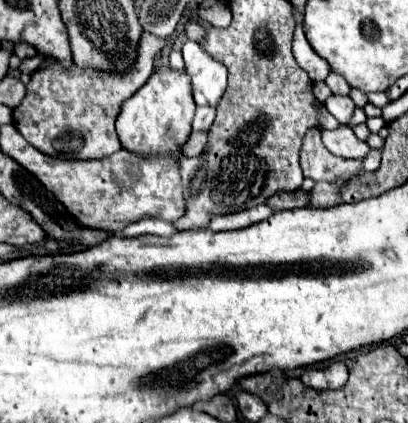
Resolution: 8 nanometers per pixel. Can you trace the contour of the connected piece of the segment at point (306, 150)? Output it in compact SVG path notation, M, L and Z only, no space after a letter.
M320 128L306 132L300 150L300 164L304 178L328 182L334 182L336 178L350 178L362 168L360 160L344 160L330 154L320 140Z

